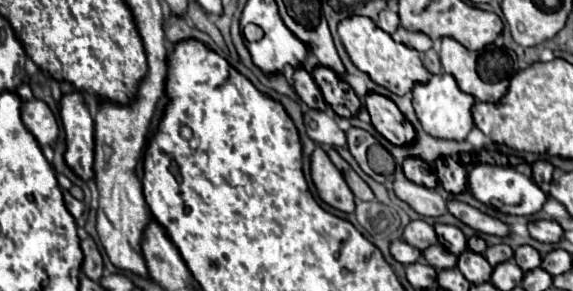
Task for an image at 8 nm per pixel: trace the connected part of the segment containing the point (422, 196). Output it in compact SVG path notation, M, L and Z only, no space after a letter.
M400 169L394 173L394 191L398 199L406 201L416 213L424 217L442 217L448 213L446 201L438 195L436 189L428 189L408 181Z

